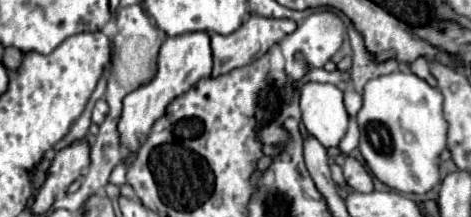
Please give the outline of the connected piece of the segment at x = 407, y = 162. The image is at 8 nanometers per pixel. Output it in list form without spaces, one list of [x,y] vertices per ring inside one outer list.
[[[395,71],[371,79],[363,91],[363,107],[357,113],[361,131],[359,151],[371,173],[391,189],[425,195],[439,181],[439,161],[445,149],[447,123],[443,117],[443,95],[411,71]]]

